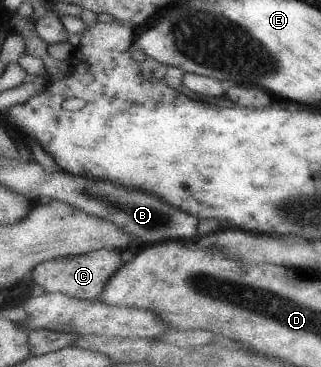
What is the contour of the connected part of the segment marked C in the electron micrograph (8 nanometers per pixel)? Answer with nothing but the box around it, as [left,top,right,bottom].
[31,249,123,301]

